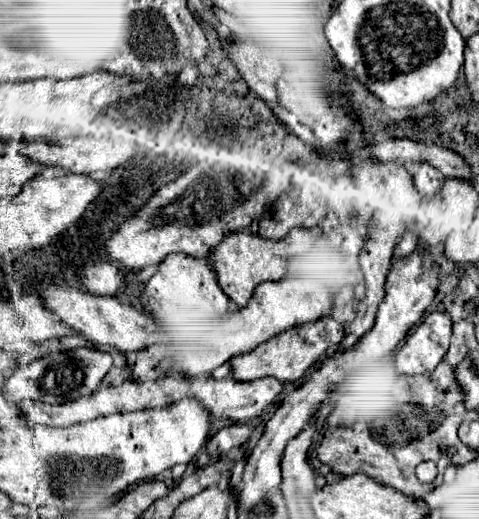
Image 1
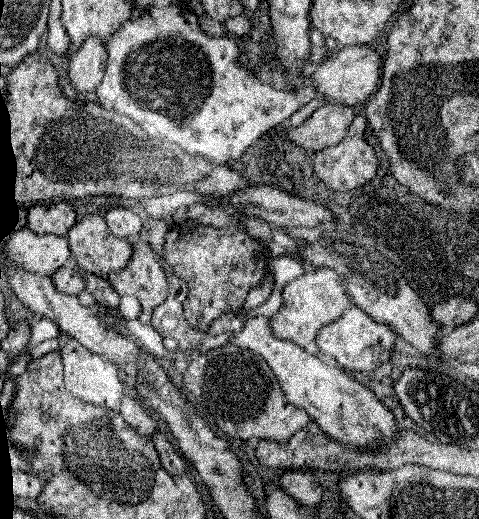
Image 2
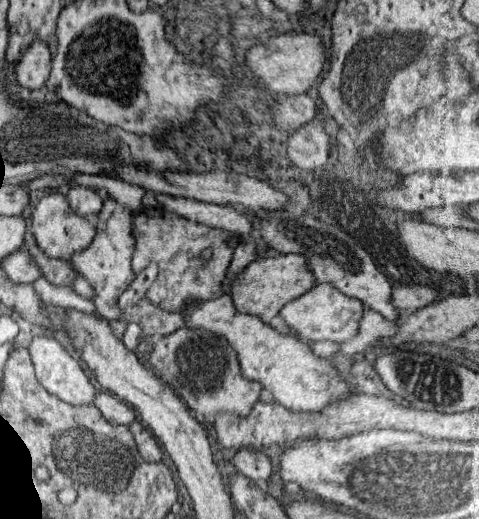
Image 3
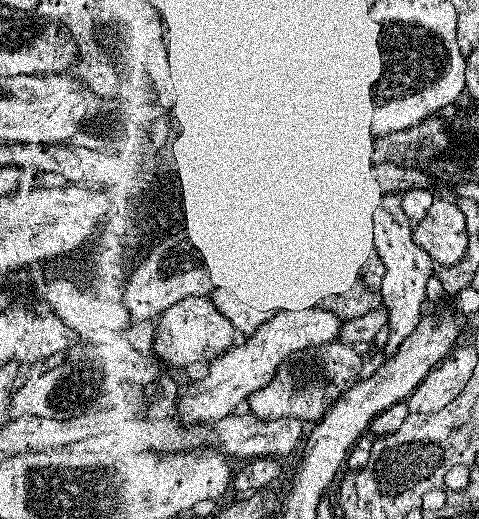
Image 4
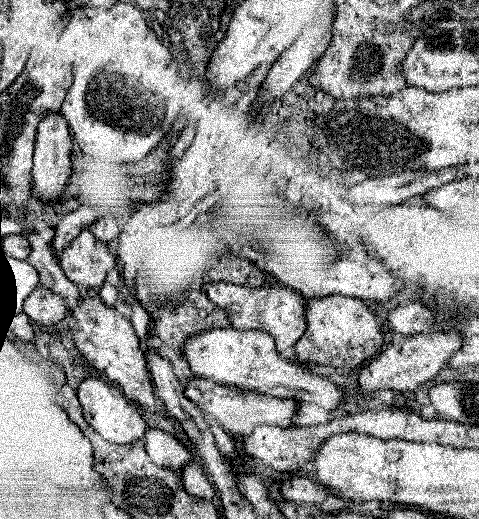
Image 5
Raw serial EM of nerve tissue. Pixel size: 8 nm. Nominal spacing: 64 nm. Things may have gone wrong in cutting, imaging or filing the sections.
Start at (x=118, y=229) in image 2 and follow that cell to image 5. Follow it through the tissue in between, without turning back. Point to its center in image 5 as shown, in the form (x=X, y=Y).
(x=107, y=228)

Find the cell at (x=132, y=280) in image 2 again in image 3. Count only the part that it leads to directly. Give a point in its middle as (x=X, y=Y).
(x=106, y=263)

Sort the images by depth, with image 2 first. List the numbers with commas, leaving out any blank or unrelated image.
2, 3, 4, 1, 5

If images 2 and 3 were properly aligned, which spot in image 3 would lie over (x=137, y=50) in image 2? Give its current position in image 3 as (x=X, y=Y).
(x=80, y=37)

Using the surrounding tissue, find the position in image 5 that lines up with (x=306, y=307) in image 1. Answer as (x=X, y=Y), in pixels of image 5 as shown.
(x=223, y=358)

